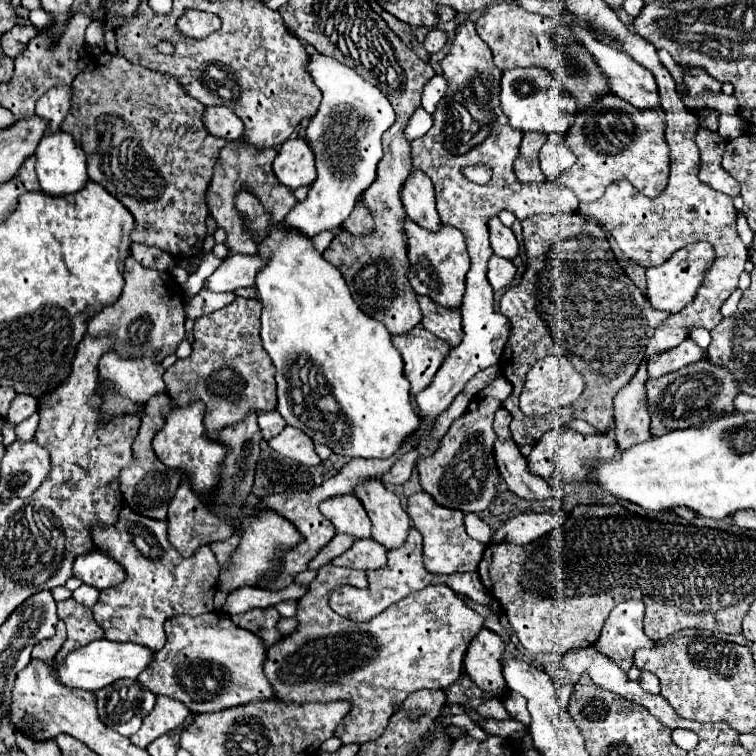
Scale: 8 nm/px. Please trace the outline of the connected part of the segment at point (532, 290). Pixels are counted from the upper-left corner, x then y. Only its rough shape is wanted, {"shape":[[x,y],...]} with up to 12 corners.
{"shape":[[580,214],[522,220],[528,268],[500,312],[512,438],[532,364],[572,354],[572,416],[606,434],[614,396],[670,314]]}

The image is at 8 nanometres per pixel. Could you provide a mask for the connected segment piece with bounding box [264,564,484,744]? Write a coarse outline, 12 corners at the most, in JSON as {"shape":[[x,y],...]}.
{"shape":[[324,564],[266,654],[284,702],[350,700],[364,744],[412,692],[450,688],[484,624],[446,584],[354,622],[364,570]]}

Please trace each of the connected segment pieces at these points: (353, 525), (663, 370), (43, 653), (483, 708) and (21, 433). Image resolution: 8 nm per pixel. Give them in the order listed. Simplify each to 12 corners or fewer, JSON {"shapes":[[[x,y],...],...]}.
{"shapes":[[[334,496],[320,512],[338,532],[370,538],[370,520],[356,496]],[[686,338],[650,356],[648,376],[658,378],[700,362],[704,350]],[[64,622],[56,626],[52,638],[34,646],[32,658],[54,660],[66,640]],[[485,700],[476,708],[483,717],[508,720],[502,702]],[[38,414],[16,426],[16,436],[22,442],[34,440]]]}

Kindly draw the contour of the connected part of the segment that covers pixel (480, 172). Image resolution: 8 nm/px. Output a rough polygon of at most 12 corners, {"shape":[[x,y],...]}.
{"shape":[[482,166],[464,168],[464,176],[476,184],[486,184],[492,172]]}

